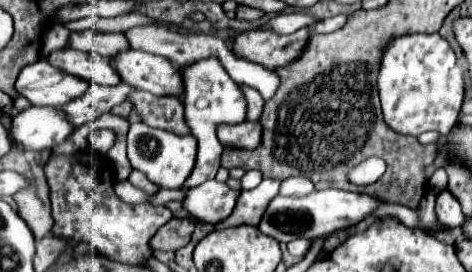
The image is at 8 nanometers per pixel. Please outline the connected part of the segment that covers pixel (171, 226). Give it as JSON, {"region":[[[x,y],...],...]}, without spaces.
{"region":[[[172,217],[166,225],[158,229],[150,245],[158,251],[178,251],[180,247],[188,245],[196,223],[198,219],[194,217]]]}

